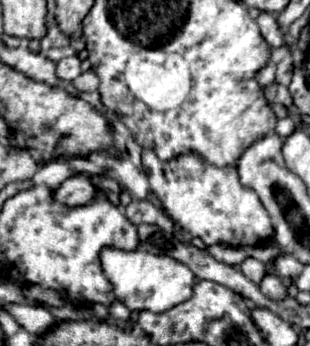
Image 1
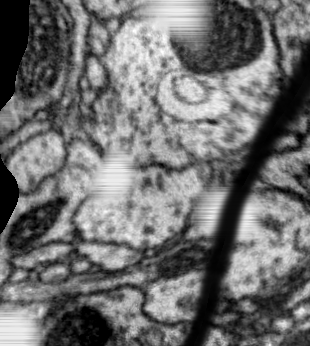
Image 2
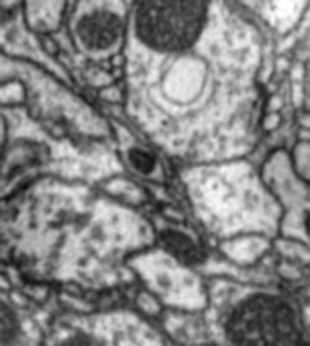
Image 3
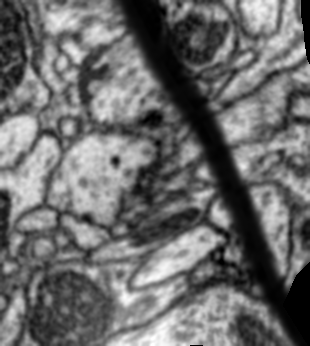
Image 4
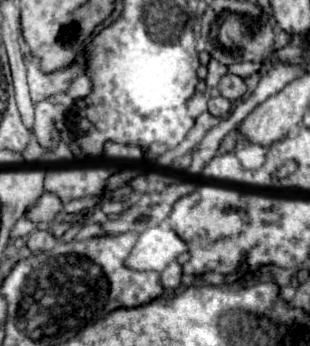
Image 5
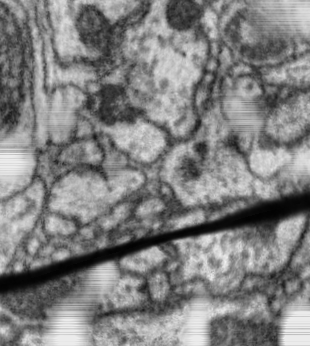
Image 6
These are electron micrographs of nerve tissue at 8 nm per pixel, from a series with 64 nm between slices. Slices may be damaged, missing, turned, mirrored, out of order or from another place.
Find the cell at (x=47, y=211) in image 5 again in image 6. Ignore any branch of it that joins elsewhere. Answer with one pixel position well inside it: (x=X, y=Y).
(x=55, y=225)

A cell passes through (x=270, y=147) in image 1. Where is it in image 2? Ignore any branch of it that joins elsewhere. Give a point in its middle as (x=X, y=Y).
(x=31, y=221)

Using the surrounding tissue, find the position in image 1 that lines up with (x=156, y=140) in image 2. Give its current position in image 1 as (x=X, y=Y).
(x=184, y=137)

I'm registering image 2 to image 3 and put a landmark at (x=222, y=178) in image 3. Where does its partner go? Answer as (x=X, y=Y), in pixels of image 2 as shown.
(x=146, y=187)

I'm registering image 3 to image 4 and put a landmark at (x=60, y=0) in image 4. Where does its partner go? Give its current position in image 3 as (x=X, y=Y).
(x=289, y=38)

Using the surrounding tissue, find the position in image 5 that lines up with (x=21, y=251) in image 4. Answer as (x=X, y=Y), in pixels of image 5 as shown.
(x=13, y=247)

